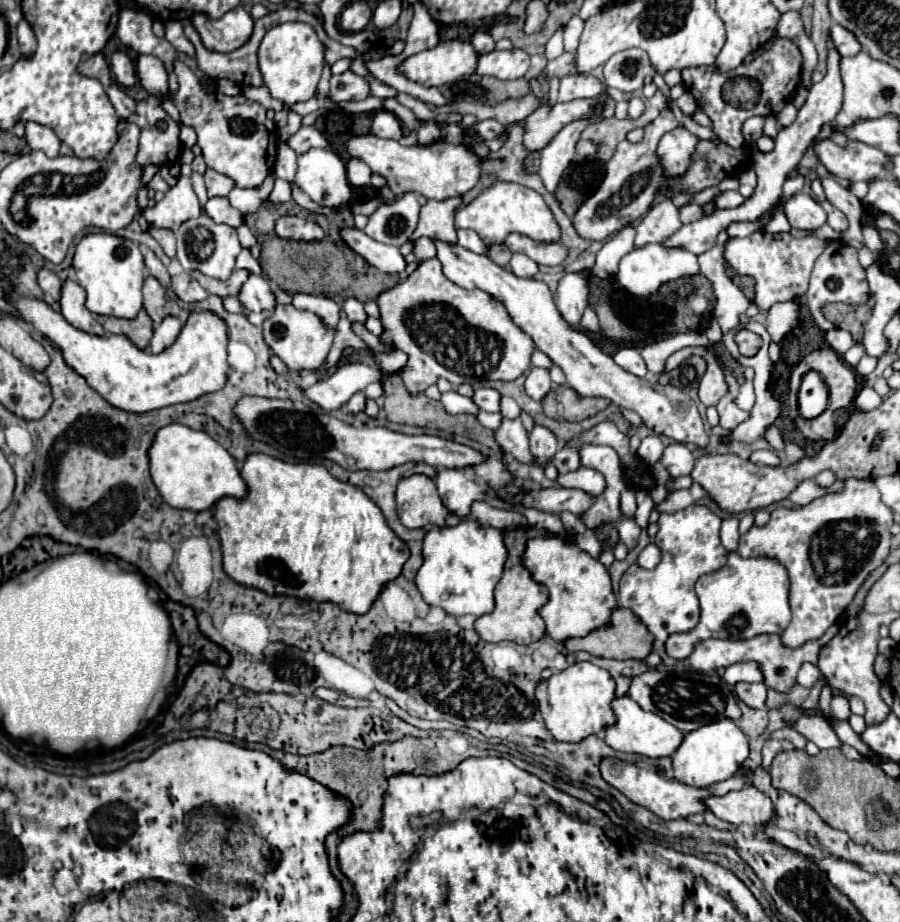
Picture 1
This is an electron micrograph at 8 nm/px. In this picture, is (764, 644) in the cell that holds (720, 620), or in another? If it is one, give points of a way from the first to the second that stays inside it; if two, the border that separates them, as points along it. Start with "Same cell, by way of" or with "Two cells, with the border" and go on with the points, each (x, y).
Two cells, with the border (679, 661), (687, 659), (696, 649), (696, 644), (705, 639), (717, 638), (742, 641), (762, 634), (777, 634), (781, 636)

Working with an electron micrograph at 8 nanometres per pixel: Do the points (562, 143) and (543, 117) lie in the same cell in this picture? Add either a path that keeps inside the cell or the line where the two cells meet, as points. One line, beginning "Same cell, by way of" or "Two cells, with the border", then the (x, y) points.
Two cells, with the border (541, 152), (553, 140), (553, 137), (563, 127), (567, 126), (567, 123), (571, 123), (575, 119), (593, 117), (596, 112)

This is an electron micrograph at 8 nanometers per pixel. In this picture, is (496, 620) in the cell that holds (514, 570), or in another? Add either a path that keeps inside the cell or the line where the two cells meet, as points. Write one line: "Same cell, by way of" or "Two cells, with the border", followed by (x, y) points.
Same cell, by way of (513, 599)

